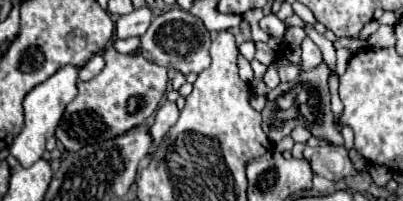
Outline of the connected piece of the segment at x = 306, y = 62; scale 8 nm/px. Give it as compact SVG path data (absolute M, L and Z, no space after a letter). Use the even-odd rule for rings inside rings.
M306 37L306 39L302 41L302 59L300 59L300 67L308 71L308 69L318 67L320 63L322 63L322 53L320 53L318 45L316 45L310 37Z

